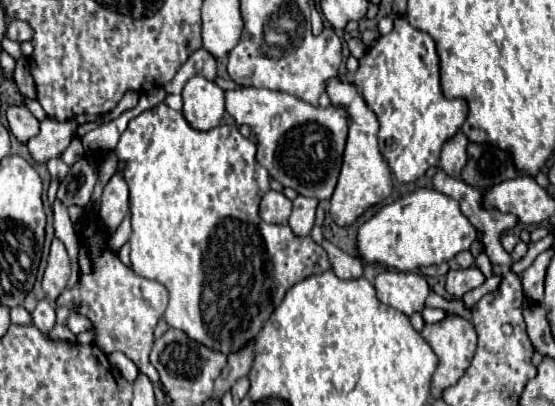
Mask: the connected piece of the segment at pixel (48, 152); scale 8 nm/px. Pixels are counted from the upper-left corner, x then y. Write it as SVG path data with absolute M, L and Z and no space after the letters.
M46 118L44 122L40 122L40 134L28 142L28 150L34 162L44 164L50 158L60 156L78 136L78 126L80 124L74 118L66 122L52 122L50 118Z

